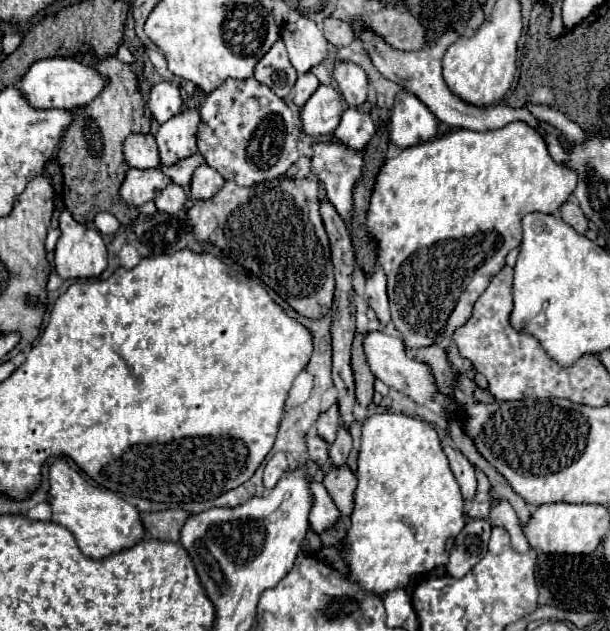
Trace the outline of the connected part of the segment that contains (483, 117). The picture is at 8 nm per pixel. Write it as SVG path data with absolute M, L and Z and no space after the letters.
M357 27L357 37L361 39L361 43L365 45L365 51L369 53L373 65L377 67L377 71L389 79L389 81L395 81L397 85L401 85L403 89L415 93L429 109L431 113L451 125L451 127L459 127L459 129L471 129L471 131L491 131L491 129L501 129L505 125L509 125L511 121L525 121L533 127L539 129L539 119L533 117L527 109L513 109L513 107L507 107L507 105L487 105L487 107L477 107L477 105L471 105L471 103L465 103L461 97L457 97L449 85L445 83L443 79L443 73L441 73L441 59L447 51L447 47L459 37L459 33L455 31L449 31L445 33L435 45L427 47L427 49L419 49L419 51L397 51L397 49L391 49L389 45L385 45L385 41L381 41L381 37L373 37L371 31L367 31L365 27Z

